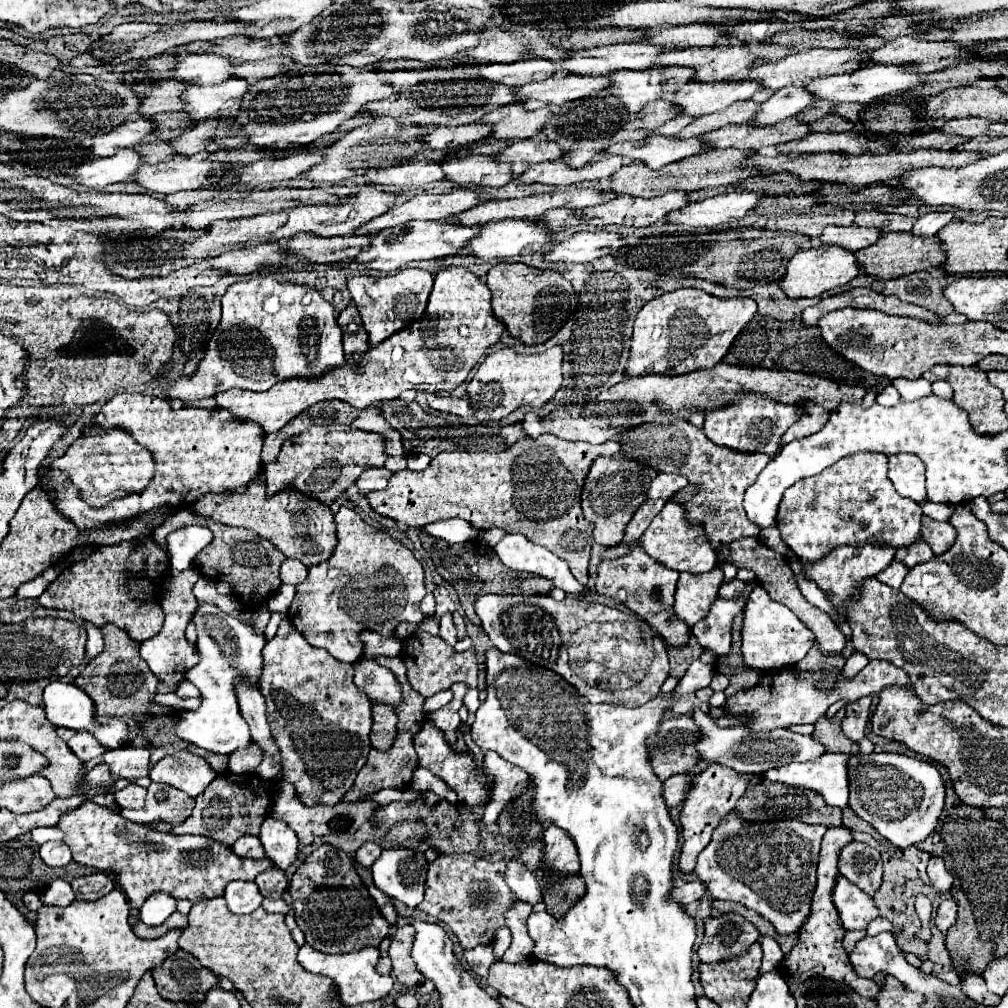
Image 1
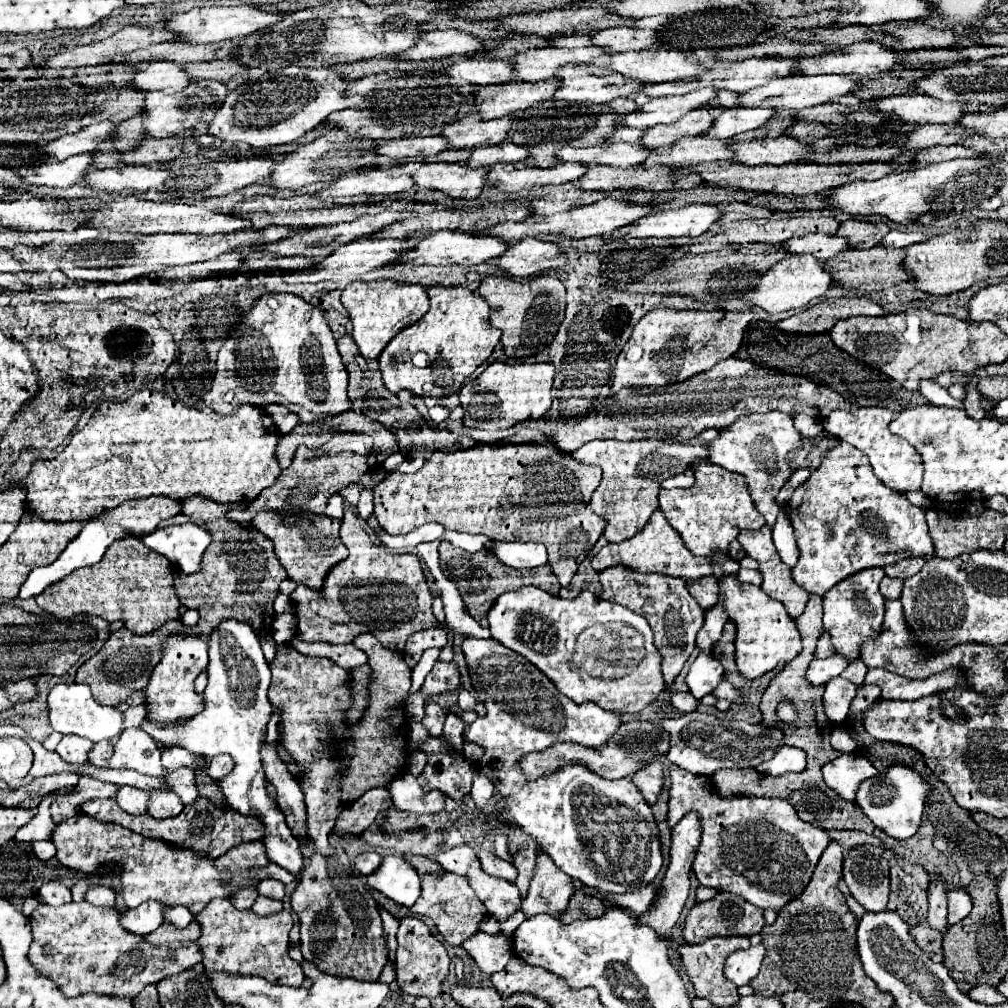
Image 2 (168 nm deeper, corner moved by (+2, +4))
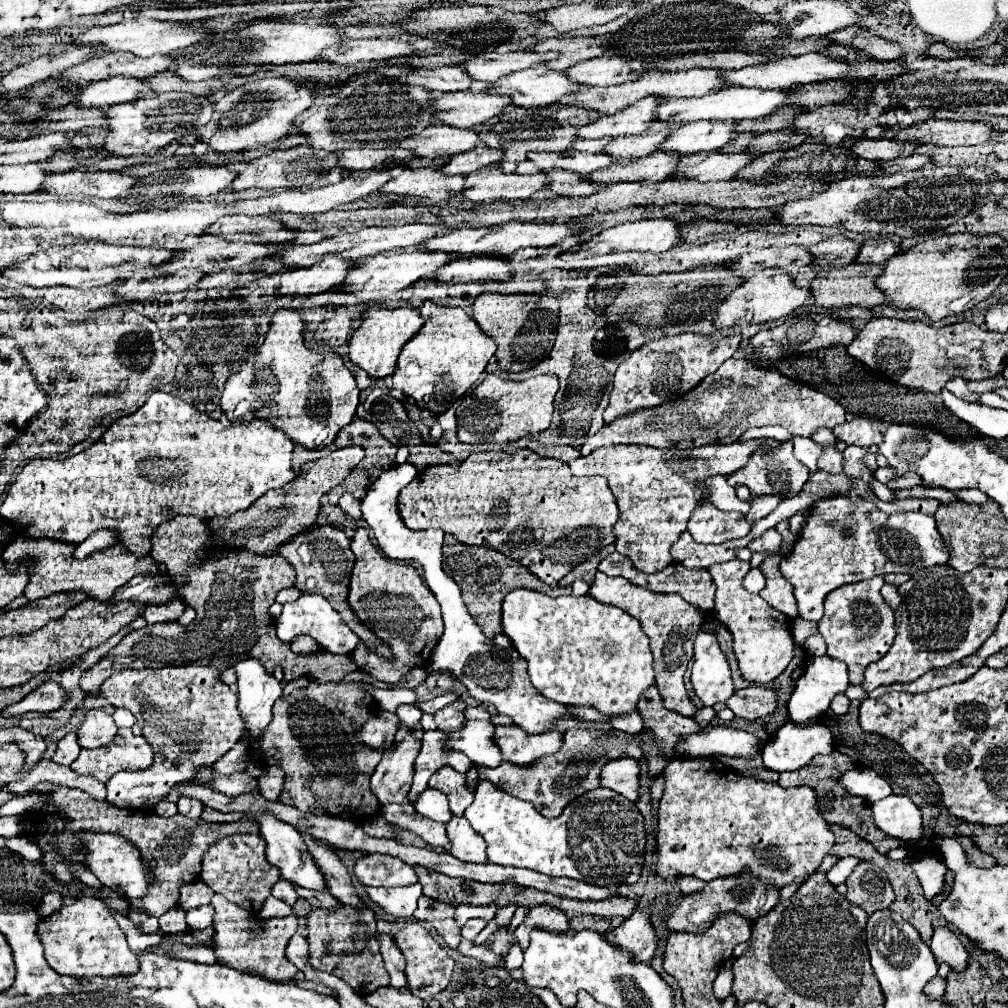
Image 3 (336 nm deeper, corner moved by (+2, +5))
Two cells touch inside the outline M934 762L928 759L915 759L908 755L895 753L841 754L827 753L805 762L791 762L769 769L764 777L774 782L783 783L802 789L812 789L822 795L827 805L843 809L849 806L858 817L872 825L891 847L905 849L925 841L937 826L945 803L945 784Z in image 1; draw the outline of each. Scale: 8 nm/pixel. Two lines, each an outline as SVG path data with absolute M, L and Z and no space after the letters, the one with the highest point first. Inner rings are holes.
M827 753L816 756L805 762L791 762L778 767L776 769L769 769L764 773L764 777L774 782L783 783L802 789L812 789L822 795L823 800L827 805L832 805L843 809L848 806L849 798L849 779L848 779L848 754L841 753Z
M895 753L850 754L848 806L872 825L891 847L905 849L925 841L937 826L945 803L945 784L934 762Z

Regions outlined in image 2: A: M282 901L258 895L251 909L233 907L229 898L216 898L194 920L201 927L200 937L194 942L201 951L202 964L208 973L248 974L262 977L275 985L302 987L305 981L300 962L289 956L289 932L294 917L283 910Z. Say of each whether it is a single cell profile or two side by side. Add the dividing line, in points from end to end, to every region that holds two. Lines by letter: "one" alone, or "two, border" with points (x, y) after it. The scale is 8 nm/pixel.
A: two, border (251, 910), (258, 915), (268, 915), (282, 910)

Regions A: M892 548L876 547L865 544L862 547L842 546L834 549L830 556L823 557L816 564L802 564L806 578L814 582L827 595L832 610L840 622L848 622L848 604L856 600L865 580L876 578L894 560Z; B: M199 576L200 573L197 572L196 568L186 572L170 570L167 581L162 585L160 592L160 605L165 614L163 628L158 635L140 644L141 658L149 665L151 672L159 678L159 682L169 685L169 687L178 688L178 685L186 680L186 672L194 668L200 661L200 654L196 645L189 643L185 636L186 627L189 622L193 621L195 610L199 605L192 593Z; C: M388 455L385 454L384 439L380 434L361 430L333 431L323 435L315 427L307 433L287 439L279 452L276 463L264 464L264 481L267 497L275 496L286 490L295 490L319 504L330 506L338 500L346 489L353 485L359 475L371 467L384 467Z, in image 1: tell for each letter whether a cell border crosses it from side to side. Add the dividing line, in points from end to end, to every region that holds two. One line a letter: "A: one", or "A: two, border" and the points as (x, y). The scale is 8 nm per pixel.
A: one
B: one
C: one

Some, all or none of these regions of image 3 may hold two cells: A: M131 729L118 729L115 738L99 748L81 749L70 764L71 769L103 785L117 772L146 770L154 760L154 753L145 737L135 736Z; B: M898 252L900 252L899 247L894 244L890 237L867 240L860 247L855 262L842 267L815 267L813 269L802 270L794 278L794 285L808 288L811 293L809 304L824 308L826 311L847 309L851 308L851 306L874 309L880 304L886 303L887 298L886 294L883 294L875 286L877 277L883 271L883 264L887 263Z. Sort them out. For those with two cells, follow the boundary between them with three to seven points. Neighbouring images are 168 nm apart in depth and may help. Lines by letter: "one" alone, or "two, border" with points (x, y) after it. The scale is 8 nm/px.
A: one
B: two, border (855, 261), (869, 262), (882, 264)

